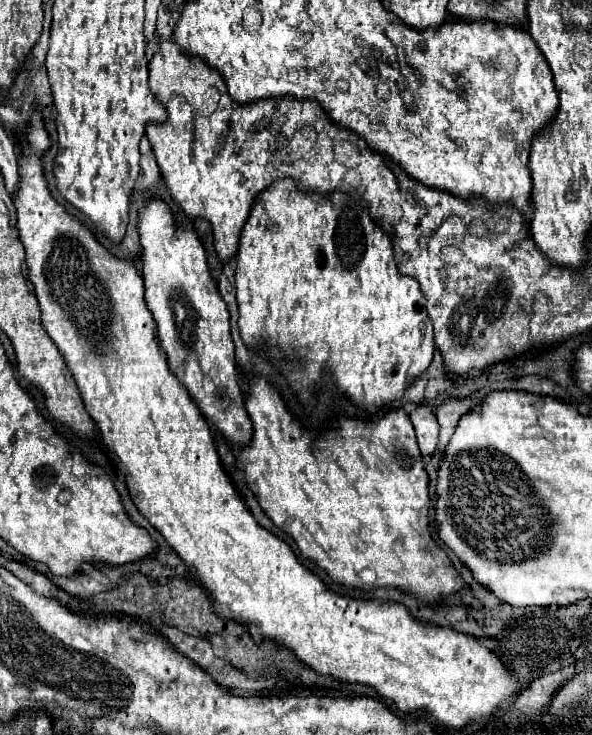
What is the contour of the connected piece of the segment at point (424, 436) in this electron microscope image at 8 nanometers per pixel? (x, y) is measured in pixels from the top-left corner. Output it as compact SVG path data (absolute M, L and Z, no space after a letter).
M419 405L417 409L411 411L409 417L411 417L411 423L415 427L421 453L425 457L433 457L437 443L439 443L439 423L437 423L435 415L431 413L431 409Z

